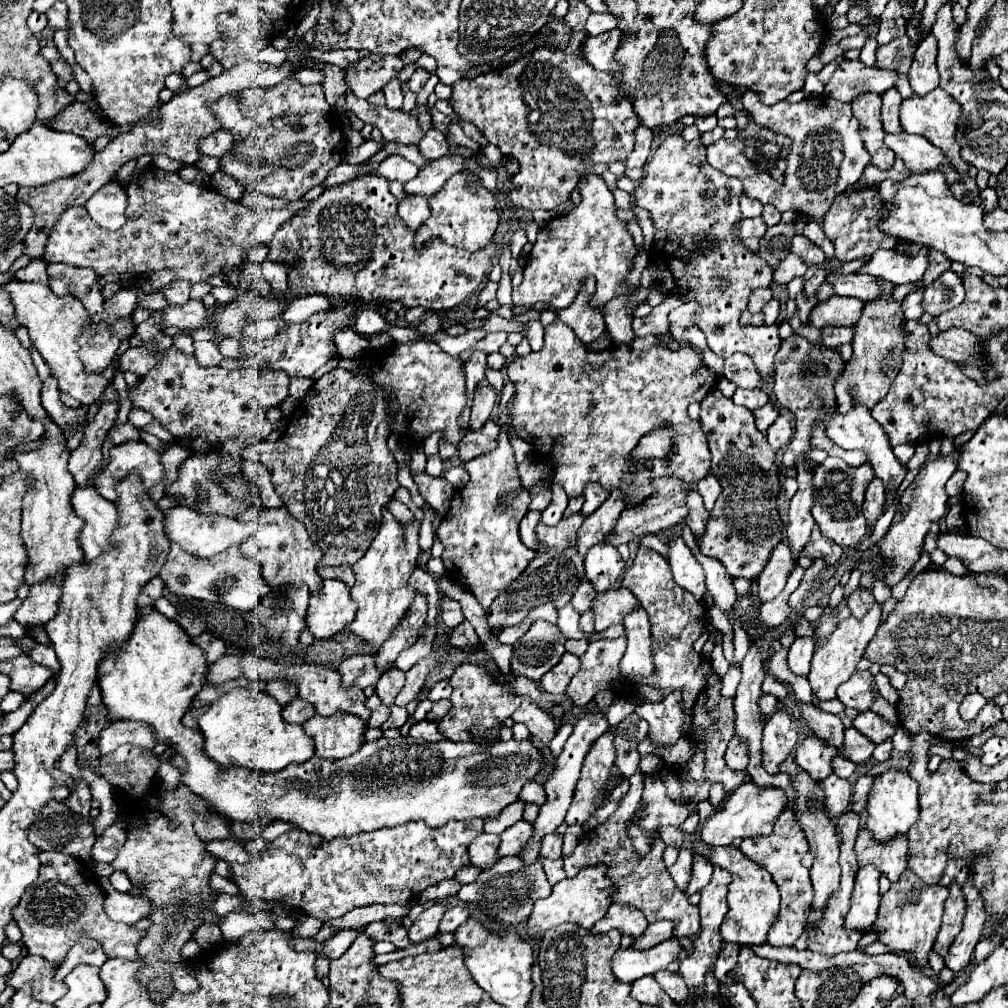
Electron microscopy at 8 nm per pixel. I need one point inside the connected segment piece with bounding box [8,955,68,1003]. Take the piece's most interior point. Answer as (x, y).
(32, 968)

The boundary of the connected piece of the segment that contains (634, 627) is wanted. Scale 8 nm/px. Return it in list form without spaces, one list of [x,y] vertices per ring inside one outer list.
[[[636,609],[622,621],[628,637],[628,649],[622,657],[622,675],[638,681],[642,675],[652,675],[654,663],[650,655],[650,621],[646,611]]]

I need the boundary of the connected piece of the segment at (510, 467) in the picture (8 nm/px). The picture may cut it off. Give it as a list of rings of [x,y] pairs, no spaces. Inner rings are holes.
[[[504,433],[494,451],[480,455],[464,467],[470,473],[470,481],[454,495],[448,512],[450,517],[444,517],[436,535],[444,545],[442,561],[446,575],[462,583],[478,599],[482,609],[488,611],[492,601],[506,591],[536,557],[536,551],[528,549],[519,537],[520,521],[528,511],[530,495],[520,483],[514,451]]]

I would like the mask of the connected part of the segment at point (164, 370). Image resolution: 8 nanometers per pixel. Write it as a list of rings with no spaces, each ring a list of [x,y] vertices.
[[[154,311],[152,317],[140,323],[136,329],[136,335],[146,343],[146,349],[156,353],[158,365],[140,379],[134,391],[130,391],[132,405],[150,411],[152,417],[172,433],[178,445],[186,447],[188,451],[216,453],[218,475],[238,477],[242,473],[242,457],[222,451],[222,441],[232,439],[242,449],[246,449],[256,440],[265,440],[265,437],[260,437],[260,431],[264,431],[266,423],[270,423],[266,418],[266,411],[288,397],[290,379],[286,379],[282,371],[260,373],[254,369],[228,371],[220,367],[198,367],[194,357],[188,357],[174,347],[160,351],[152,345],[154,337],[162,333],[162,329],[158,327],[160,319],[162,311]]]

